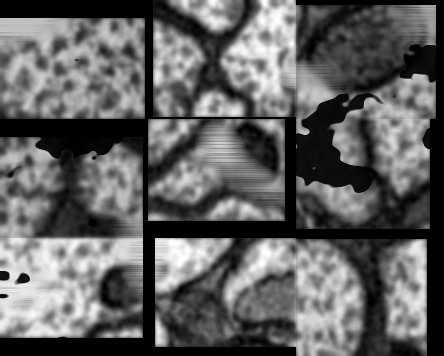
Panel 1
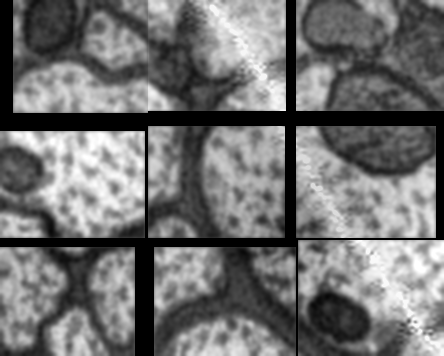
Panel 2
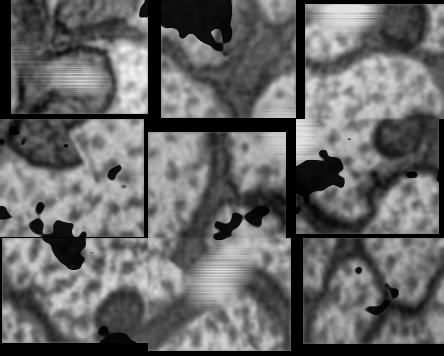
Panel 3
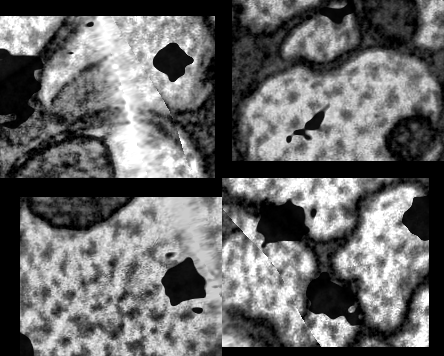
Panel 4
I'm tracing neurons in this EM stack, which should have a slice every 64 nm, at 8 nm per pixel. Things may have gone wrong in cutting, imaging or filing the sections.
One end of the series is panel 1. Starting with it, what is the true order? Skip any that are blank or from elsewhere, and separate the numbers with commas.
1, 2, 4, 3

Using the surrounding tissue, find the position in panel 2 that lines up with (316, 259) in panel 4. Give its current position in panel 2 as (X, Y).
(79, 270)

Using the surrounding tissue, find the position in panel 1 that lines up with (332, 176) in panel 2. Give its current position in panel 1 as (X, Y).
(413, 86)

